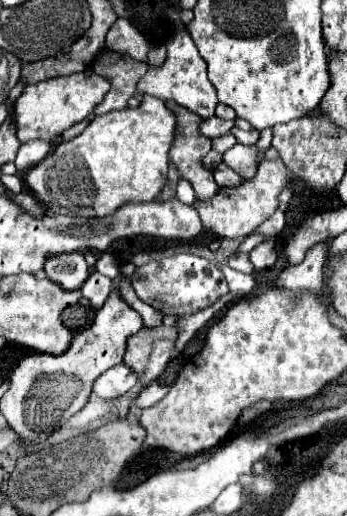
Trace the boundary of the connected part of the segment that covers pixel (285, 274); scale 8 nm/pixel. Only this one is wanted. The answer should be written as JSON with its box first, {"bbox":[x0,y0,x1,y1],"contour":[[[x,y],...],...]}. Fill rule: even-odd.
{"bbox":[274,244,328,292],"contour":[[[318,244],[314,246],[302,264],[294,268],[284,268],[278,278],[274,280],[274,286],[278,288],[288,288],[288,290],[312,290],[320,292],[322,290],[322,266],[326,260],[326,250],[328,244]]]}

